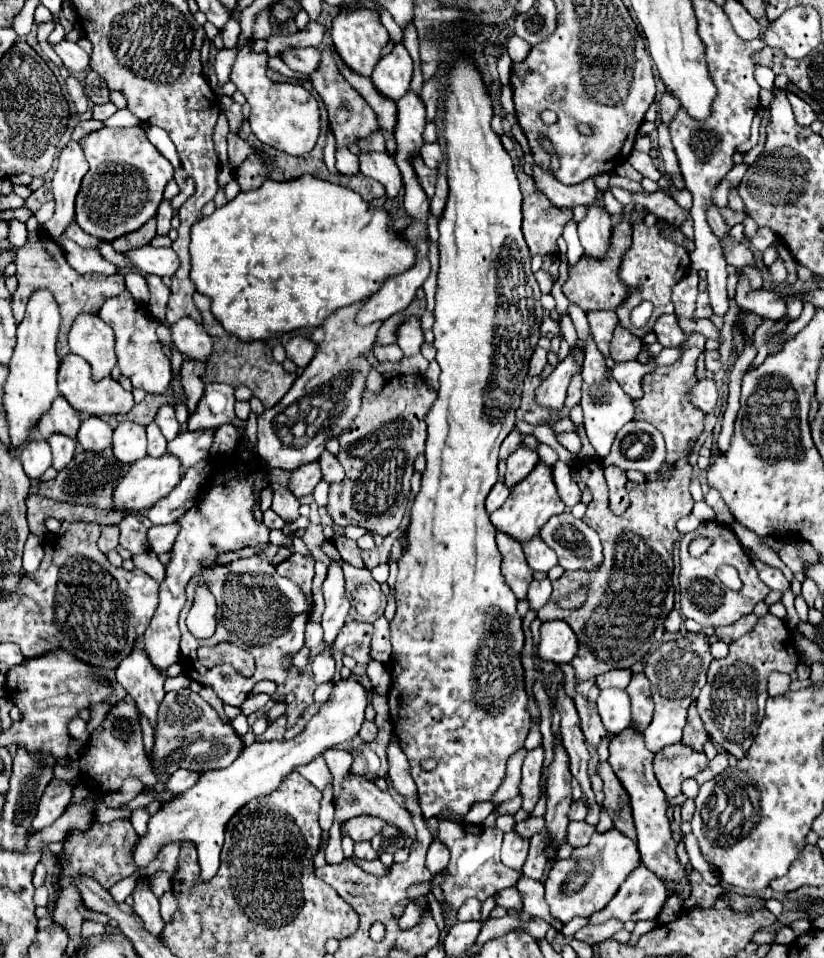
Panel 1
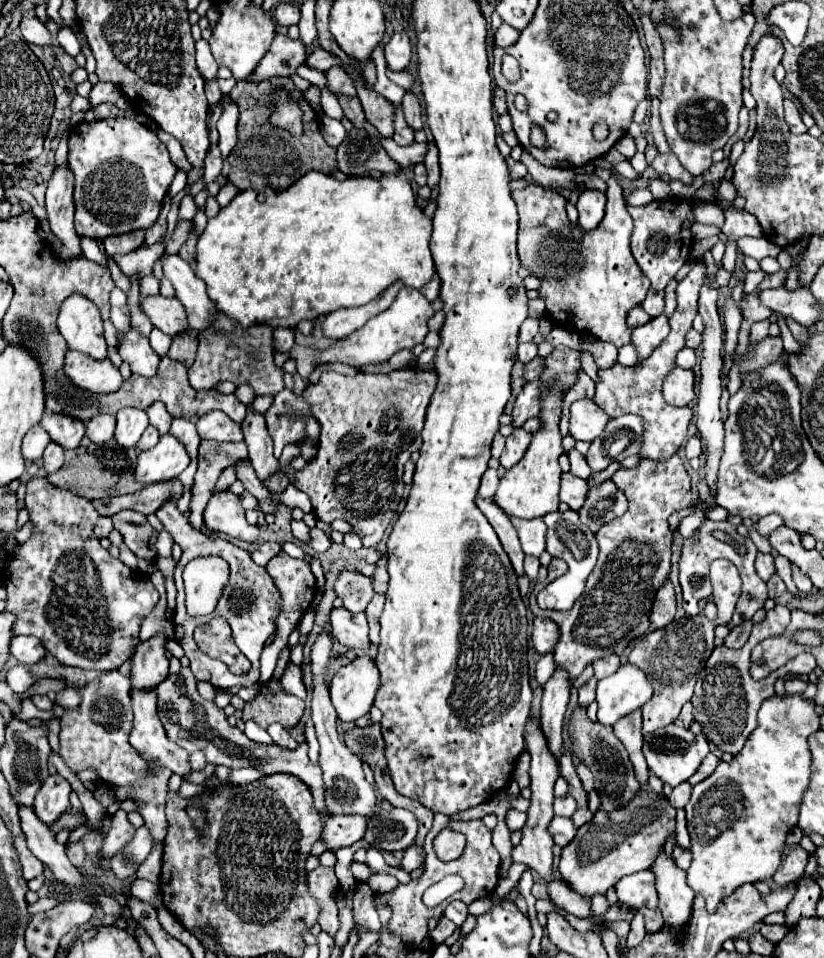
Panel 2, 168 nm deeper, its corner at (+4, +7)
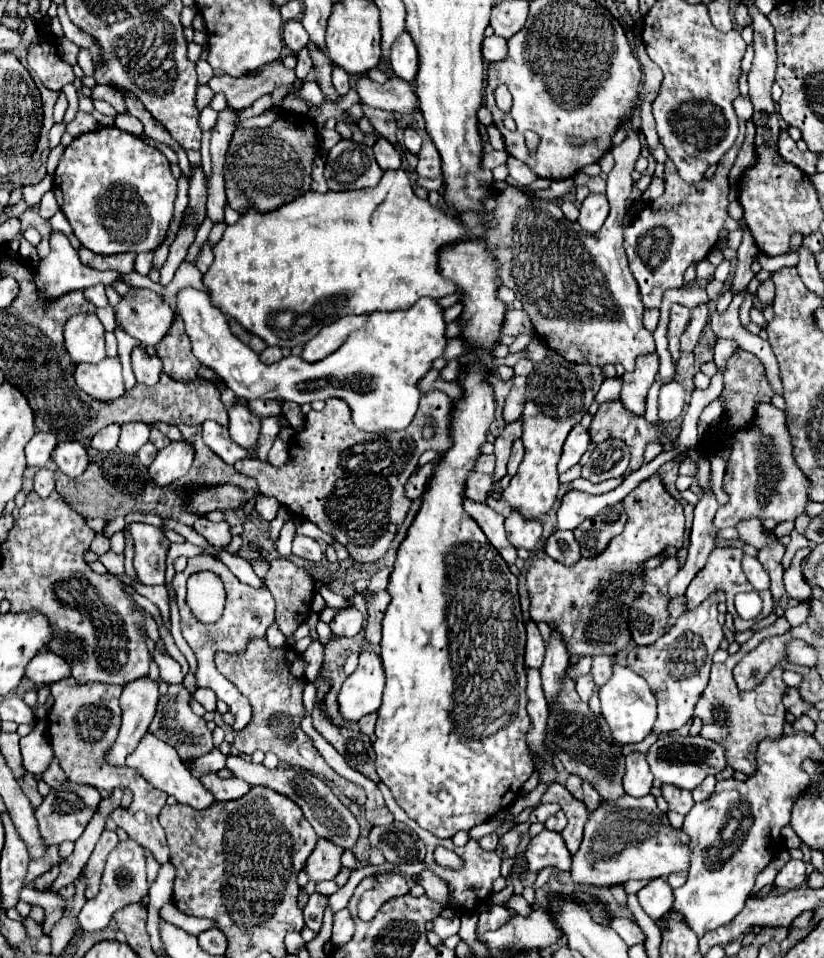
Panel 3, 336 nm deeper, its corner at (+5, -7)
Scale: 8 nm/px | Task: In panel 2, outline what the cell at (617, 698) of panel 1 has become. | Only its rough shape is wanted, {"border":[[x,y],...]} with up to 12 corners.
{"border":[[632,664],[598,682],[598,720],[616,720],[652,698],[652,684]]}

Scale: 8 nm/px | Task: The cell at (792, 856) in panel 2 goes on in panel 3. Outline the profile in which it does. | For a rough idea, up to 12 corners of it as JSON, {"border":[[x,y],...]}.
{"border":[[789,860],[777,874],[777,888],[793,890],[807,880],[805,862]]}

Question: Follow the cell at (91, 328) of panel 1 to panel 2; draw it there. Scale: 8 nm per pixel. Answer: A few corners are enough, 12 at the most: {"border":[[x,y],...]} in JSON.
{"border":[[84,294],[62,302],[68,348],[106,356],[100,310]]}

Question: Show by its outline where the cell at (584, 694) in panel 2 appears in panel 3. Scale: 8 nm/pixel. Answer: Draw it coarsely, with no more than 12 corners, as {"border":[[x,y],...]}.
{"border":[[591,674],[577,678],[577,694],[589,702],[595,682]]}

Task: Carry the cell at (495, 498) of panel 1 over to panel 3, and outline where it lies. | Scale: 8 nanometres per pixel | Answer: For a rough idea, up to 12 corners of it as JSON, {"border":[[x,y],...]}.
{"border":[[475,472],[467,480],[465,496],[473,502],[485,502],[493,478]]}

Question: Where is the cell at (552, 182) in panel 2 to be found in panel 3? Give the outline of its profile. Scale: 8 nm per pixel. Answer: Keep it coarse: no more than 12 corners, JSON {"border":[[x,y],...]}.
{"border":[[509,156],[509,180],[519,188],[537,176],[525,162]]}

